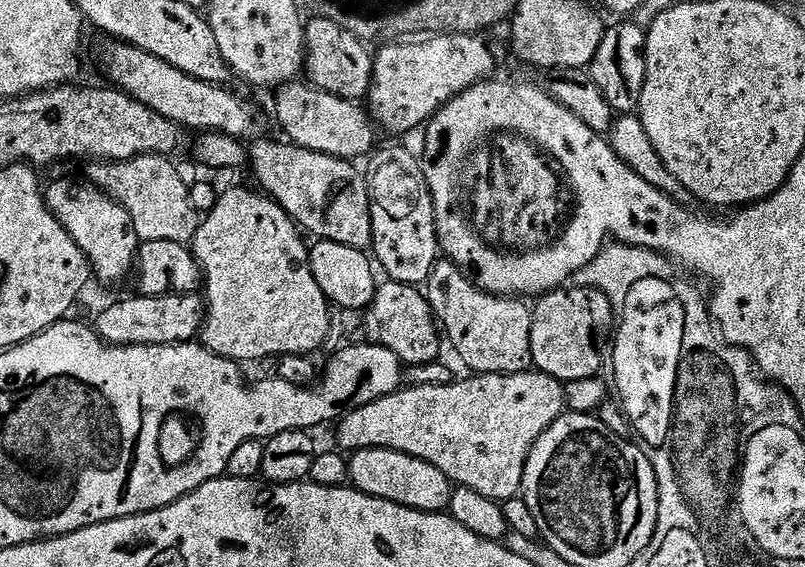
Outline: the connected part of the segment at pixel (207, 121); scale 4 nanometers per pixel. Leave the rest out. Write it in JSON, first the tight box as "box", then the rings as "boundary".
{"box":[104,42,256,138],"boundary":[[[108,42],[104,48],[104,72],[120,91],[150,106],[150,110],[162,114],[162,118],[170,118],[170,122],[180,125],[181,129],[197,128],[195,131],[200,134],[221,132],[248,138],[256,128],[256,112],[244,104],[242,97],[227,92],[229,89],[219,84],[190,78],[190,74],[182,74],[182,70],[170,66],[170,62],[162,62],[162,58],[154,58],[154,54],[146,54],[146,50],[138,50],[133,44]]]}

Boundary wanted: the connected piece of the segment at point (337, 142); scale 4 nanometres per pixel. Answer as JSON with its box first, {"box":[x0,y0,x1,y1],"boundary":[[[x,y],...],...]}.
{"box":[274,82,377,162],"boundary":[[[308,82],[300,83],[281,84],[274,92],[276,120],[280,123],[281,130],[285,132],[283,135],[287,143],[297,144],[299,148],[306,150],[314,150],[318,154],[330,154],[339,160],[353,162],[359,161],[359,156],[367,157],[377,147],[377,125],[357,101],[338,98]]]}

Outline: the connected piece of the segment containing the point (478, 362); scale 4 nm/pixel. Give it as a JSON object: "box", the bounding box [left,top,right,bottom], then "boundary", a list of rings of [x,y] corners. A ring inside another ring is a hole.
{"box":[426,259,533,376],"boundary":[[[437,259],[432,268],[426,285],[428,305],[442,329],[443,335],[452,343],[454,351],[460,355],[460,360],[472,374],[489,376],[502,374],[513,376],[519,372],[529,371],[533,367],[532,351],[530,350],[530,330],[532,329],[532,308],[523,299],[515,296],[496,296],[493,292],[482,290],[473,282],[468,273],[463,272],[453,260]]]}

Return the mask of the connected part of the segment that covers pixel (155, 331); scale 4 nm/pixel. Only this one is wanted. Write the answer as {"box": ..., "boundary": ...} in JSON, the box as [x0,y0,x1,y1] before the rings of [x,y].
{"box":[94,294,206,348],"boundary":[[[133,294],[129,300],[112,304],[94,323],[94,331],[105,344],[117,348],[129,348],[139,344],[178,344],[192,342],[201,335],[206,315],[206,300],[200,294],[169,294],[167,296],[141,296]]]}

